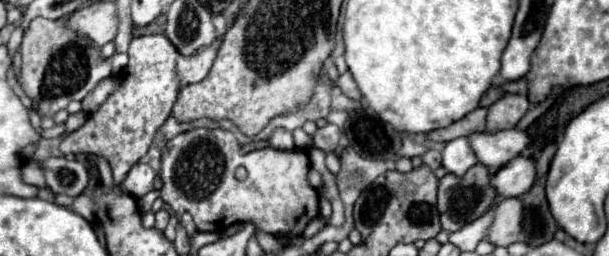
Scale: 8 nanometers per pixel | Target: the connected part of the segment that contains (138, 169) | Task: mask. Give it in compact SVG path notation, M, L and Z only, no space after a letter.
M137 163L131 167L121 187L139 199L145 193L153 191L153 179L155 179L155 171L147 163Z

